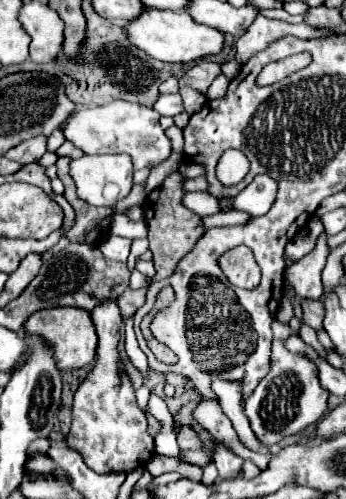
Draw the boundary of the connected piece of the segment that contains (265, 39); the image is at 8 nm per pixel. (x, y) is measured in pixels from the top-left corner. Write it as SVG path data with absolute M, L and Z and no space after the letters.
M256 18L248 28L247 33L236 41L236 62L246 64L250 56L266 50L272 42L284 38L284 36L296 36L296 38L322 38L330 36L330 30L316 30L302 24L288 24L282 20L270 20L270 18Z

